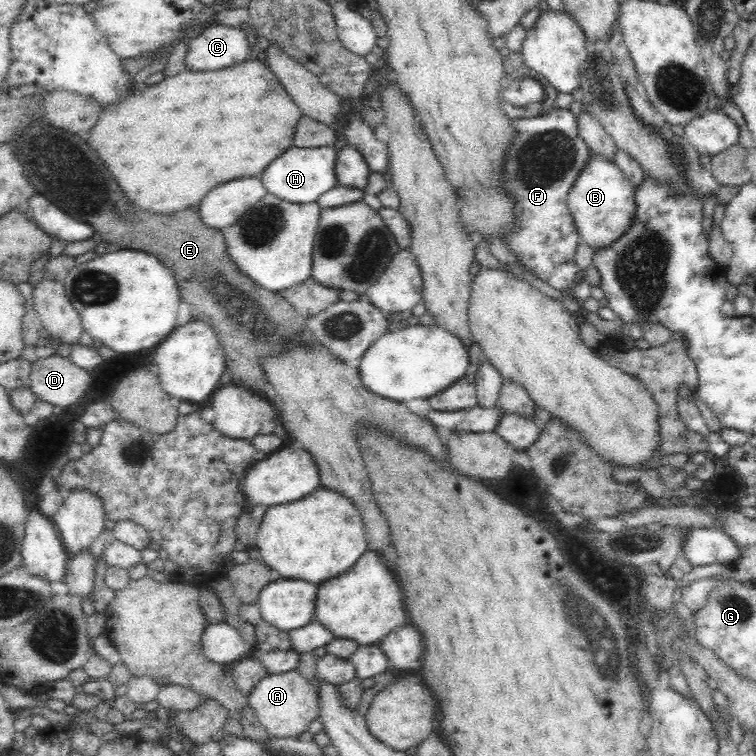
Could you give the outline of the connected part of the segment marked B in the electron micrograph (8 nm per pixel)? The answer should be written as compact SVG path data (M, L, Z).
M590 152L588 162L580 170L566 196L566 202L579 235L594 251L608 247L613 240L620 239L632 224L634 210L636 210L634 188L635 185L626 178L613 160Z

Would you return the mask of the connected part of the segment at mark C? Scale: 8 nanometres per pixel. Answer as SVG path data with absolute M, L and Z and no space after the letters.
M221 23L208 25L186 45L184 65L189 71L219 71L250 58L244 30Z

